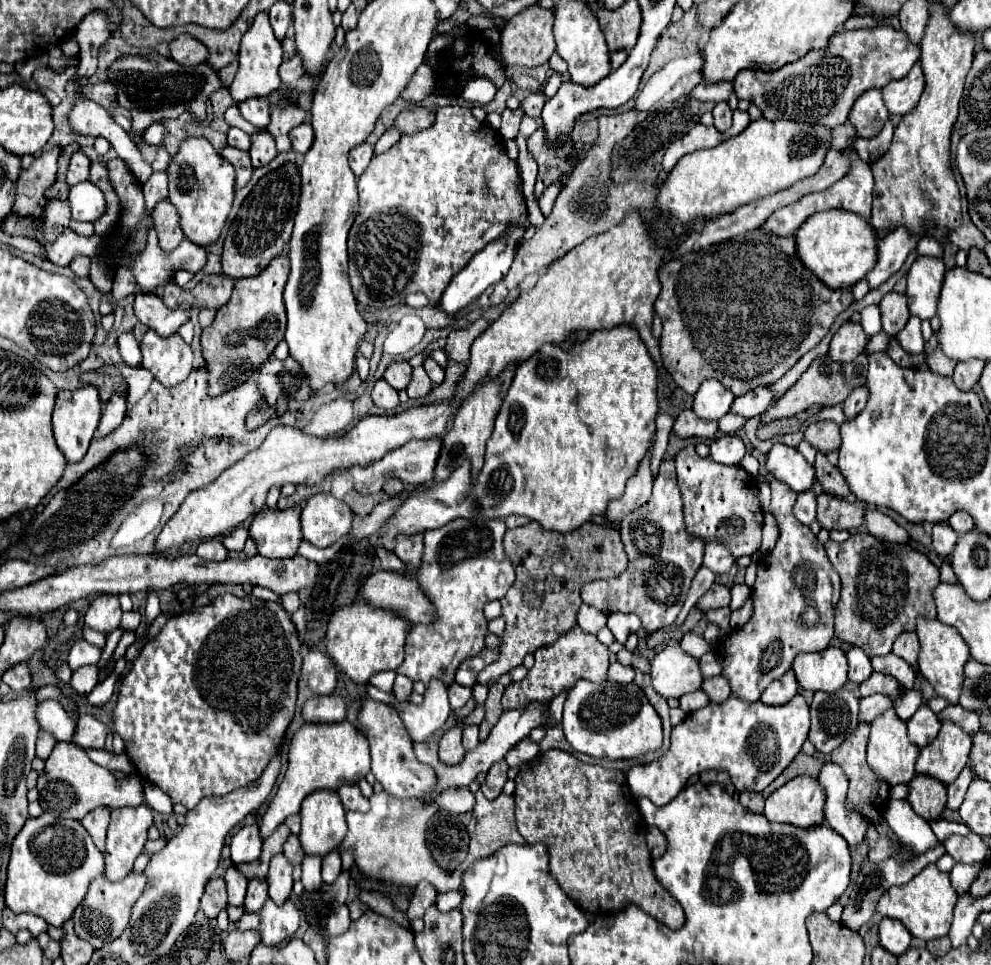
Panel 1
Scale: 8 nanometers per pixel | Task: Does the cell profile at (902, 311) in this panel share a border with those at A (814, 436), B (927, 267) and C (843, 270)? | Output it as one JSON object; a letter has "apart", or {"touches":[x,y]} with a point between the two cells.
{"A":"apart","B":{"touches":[907,304]},"C":"apart"}

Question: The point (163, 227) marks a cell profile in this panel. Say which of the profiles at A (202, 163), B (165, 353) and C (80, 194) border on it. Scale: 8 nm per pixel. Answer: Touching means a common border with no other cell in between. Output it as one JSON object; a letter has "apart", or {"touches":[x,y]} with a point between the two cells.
{"A":{"touches":[178,215]},"B":"apart","C":"apart"}

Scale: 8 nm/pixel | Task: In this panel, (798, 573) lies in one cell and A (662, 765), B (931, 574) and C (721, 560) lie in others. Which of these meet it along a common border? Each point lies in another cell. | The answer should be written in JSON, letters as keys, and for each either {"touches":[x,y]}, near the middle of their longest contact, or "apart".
{"A":{"touches":[744,699]},"B":{"touches":[840,587]},"C":"apart"}

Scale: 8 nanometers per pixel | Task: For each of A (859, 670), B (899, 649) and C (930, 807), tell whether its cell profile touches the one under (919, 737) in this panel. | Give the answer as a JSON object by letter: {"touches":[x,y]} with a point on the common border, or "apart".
{"A":"apart","B":"apart","C":"apart"}

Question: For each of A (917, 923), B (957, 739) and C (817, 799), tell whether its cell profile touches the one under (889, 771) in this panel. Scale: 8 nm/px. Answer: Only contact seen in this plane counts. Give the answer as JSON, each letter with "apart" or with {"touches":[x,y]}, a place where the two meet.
{"A":"apart","B":{"touches":[916,760]},"C":"apart"}

